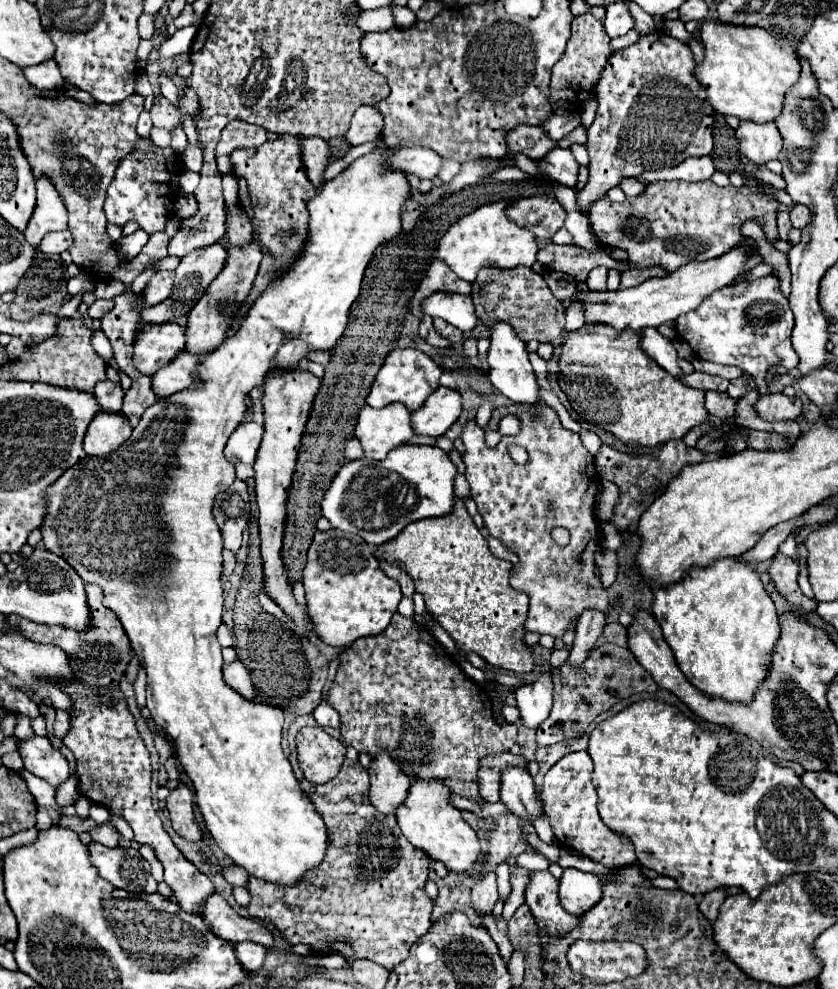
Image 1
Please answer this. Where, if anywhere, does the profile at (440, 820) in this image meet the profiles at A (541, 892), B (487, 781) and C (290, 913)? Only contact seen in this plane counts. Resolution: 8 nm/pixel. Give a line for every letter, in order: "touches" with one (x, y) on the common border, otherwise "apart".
A: apart
B: apart
C: touches (409, 840)

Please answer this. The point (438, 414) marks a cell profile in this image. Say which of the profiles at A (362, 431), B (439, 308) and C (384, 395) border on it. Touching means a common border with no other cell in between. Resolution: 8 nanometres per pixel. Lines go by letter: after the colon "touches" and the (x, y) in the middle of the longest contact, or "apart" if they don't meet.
A: touches (412, 424)
B: apart
C: touches (425, 400)

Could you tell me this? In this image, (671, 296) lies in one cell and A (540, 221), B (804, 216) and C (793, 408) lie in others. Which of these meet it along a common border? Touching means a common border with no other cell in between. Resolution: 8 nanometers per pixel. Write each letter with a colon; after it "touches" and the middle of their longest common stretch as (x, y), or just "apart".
A: apart
B: apart
C: apart

